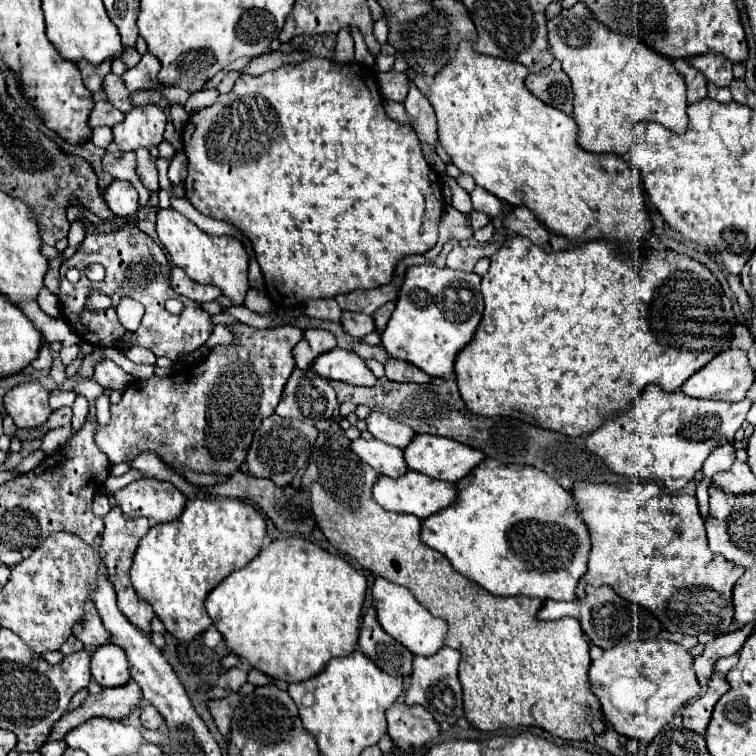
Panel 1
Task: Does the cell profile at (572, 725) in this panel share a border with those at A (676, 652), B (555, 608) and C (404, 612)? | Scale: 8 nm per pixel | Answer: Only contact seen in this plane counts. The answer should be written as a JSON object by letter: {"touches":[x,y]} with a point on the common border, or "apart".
{"A":{"touches":[595,694]},"B":{"touches":[548,620]},"C":{"touches":[418,602]}}

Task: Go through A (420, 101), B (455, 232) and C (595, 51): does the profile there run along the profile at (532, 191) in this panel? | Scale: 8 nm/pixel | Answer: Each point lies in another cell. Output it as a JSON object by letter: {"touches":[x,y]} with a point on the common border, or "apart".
{"A":{"touches":[434,114]},"B":"apart","C":{"touches":[589,150]}}

